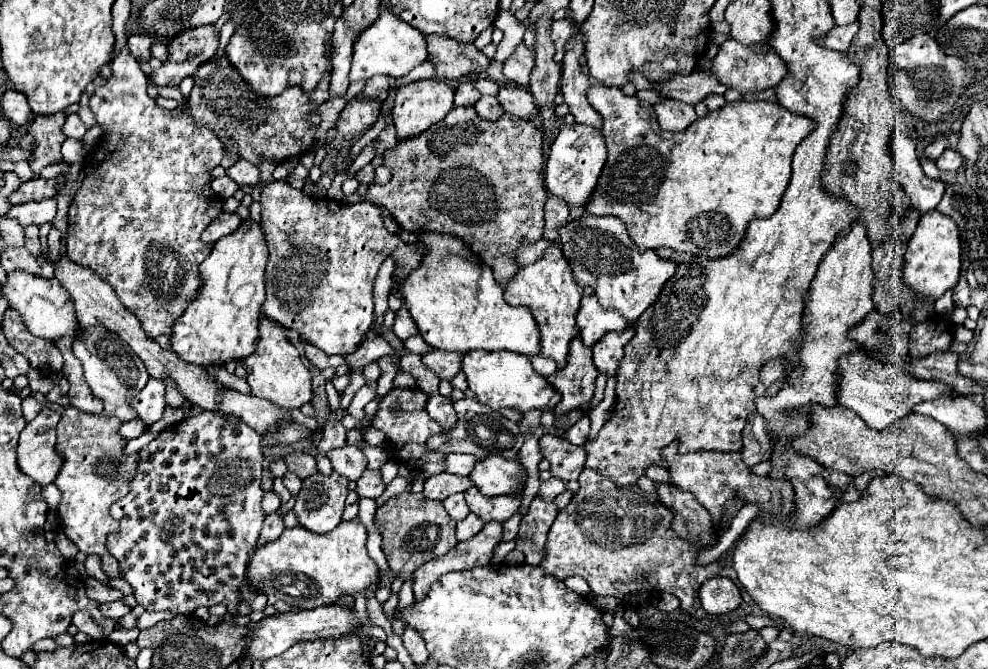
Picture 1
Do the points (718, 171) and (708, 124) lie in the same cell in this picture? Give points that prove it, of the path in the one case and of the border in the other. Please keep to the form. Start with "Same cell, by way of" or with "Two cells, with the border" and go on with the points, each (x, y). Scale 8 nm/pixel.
Same cell, by way of (694, 155)

